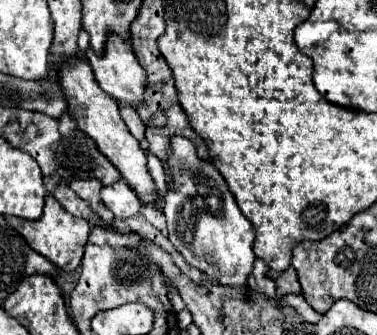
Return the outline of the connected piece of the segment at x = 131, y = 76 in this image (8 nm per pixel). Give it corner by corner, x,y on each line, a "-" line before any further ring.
112,37
104,57
96,57
92,49
86,51
86,57
94,69
96,81
108,95
134,109
144,101
146,71
138,63
132,49
124,45
124,41
116,41

